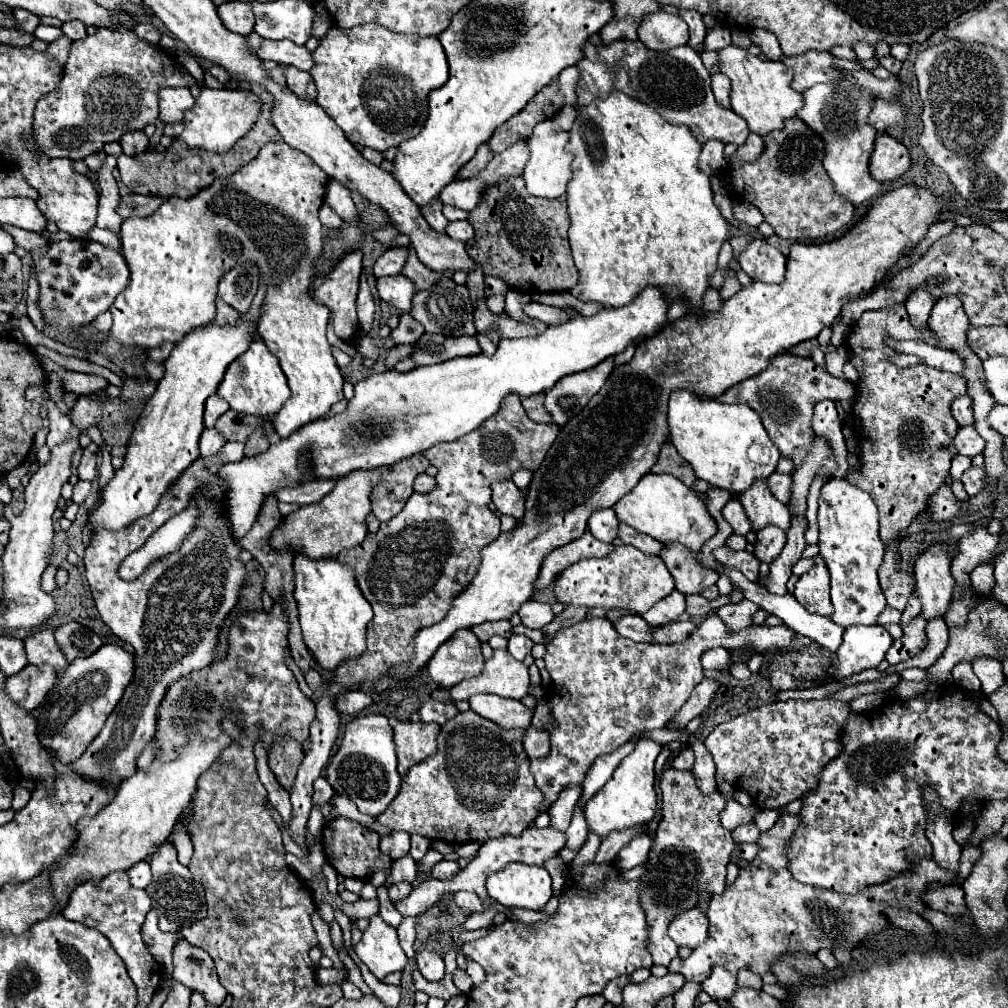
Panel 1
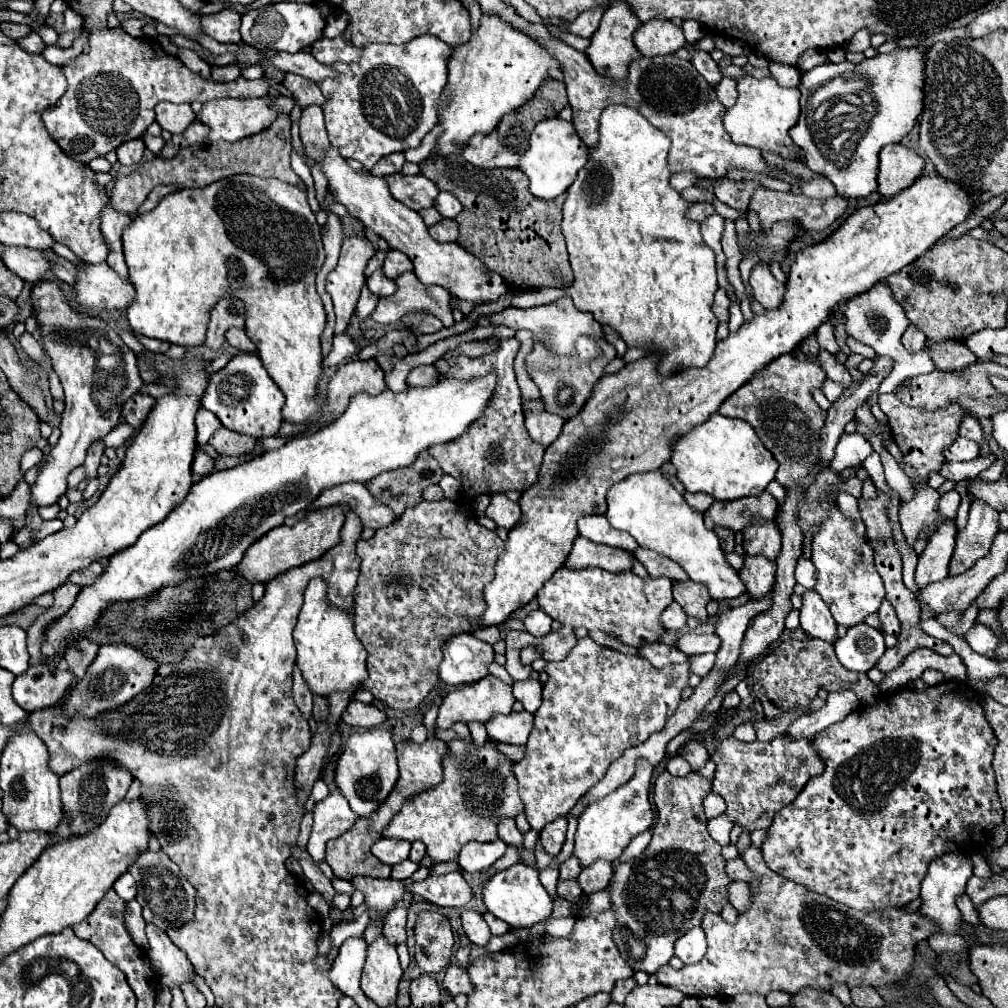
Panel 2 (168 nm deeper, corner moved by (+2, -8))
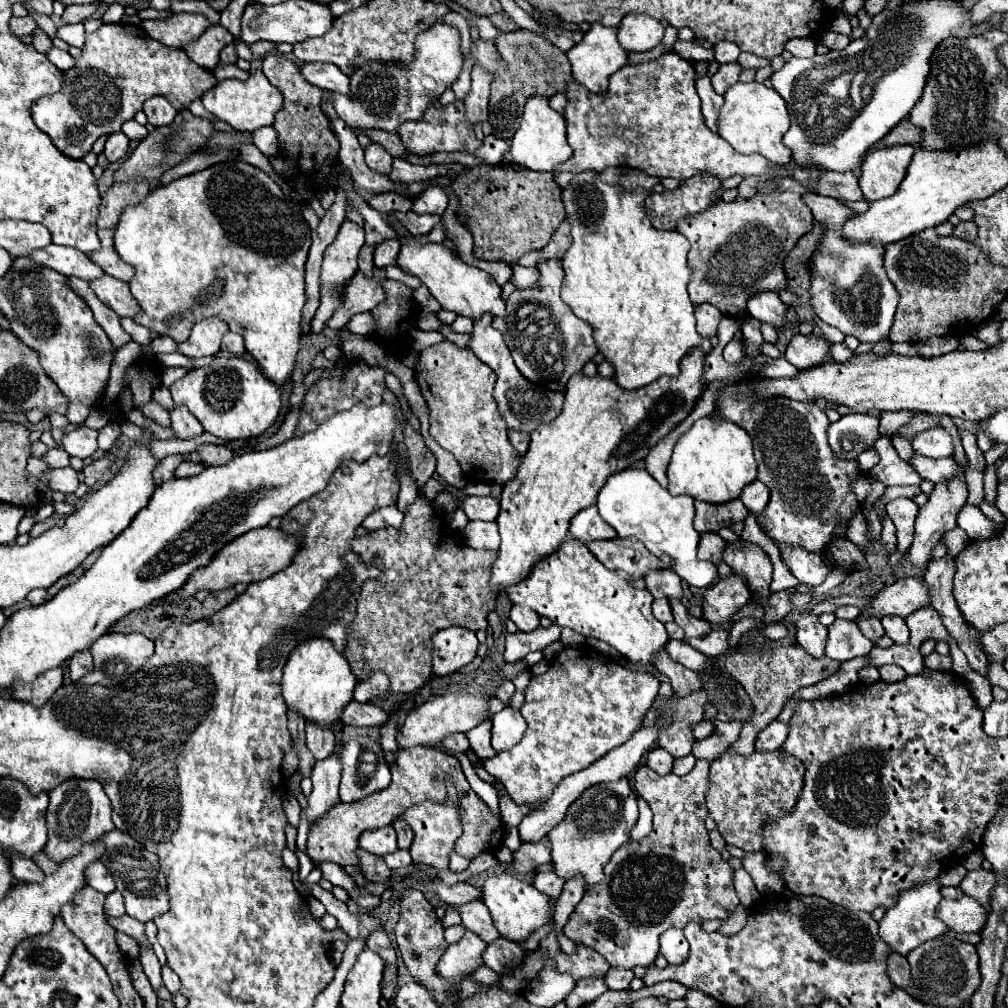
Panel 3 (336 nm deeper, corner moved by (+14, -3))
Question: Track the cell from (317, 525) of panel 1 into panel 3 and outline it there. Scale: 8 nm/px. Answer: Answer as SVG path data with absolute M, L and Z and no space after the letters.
M256 529L256 531L248 531L244 535L240 535L238 539L234 539L232 543L224 545L224 549L220 549L220 553L214 555L214 559L210 559L208 565L196 569L188 581L184 583L184 587L180 587L178 591L166 595L160 603L178 603L182 599L194 597L198 591L220 591L220 589L228 589L234 587L236 583L244 583L250 585L254 581L262 581L274 573L278 573L280 569L288 567L292 557L298 551L298 537L296 535L288 535L280 529Z

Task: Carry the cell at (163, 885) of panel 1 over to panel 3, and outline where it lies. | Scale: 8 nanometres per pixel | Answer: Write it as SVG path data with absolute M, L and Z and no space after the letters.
M110 831L104 833L100 837L100 841L104 843L106 851L102 853L100 861L104 863L104 867L110 869L116 889L122 893L124 897L124 905L126 905L126 913L138 921L150 921L156 915L162 915L168 911L170 903L168 903L168 893L166 893L166 877L164 873L160 873L158 865L152 863L158 857L150 851L146 851L138 841L134 841L128 833L124 831Z

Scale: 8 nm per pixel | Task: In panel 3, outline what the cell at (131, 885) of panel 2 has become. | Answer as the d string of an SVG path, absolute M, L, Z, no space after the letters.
M100 861L90 863L90 865L84 869L84 875L86 875L88 885L90 885L92 889L96 889L96 891L104 893L104 895L116 889L116 885L114 885L114 881L112 881L112 877L110 877L108 869L106 869Z

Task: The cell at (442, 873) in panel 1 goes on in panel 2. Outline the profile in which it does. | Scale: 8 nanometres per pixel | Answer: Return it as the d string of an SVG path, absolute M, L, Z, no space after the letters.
M460 872L428 876L426 880L410 886L410 892L422 896L424 900L428 900L436 906L464 908L472 900L472 890Z

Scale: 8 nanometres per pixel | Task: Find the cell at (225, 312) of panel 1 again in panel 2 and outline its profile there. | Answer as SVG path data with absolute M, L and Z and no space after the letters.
M230 328L226 332L226 342L234 348L240 348L240 350L250 350L250 352L256 350L256 346L252 344L252 340L246 336L246 332L242 328Z

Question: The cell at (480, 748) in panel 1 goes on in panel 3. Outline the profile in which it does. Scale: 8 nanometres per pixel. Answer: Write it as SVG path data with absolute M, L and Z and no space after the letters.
M448 779L448 801L446 803L424 801L424 803L416 805L412 811L406 811L400 819L404 819L414 831L414 841L412 841L412 847L410 847L410 855L414 859L414 863L436 867L438 869L438 879L442 879L444 883L452 885L452 883L467 882L472 876L488 870L498 862L494 853L485 851L477 855L463 872L450 873L448 871L450 853L454 849L456 839L462 835L462 831L460 831L460 807L456 805L456 787L452 787L450 779Z

